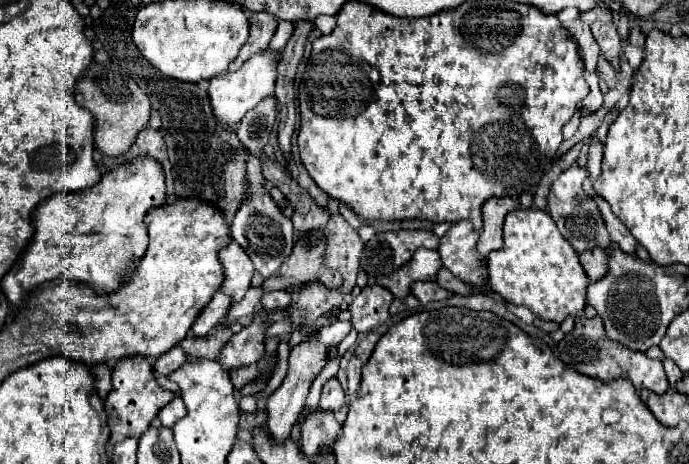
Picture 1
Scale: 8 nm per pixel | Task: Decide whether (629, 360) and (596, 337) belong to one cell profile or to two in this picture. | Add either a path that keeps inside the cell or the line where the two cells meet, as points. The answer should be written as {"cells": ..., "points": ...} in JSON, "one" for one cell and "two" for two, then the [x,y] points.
{"cells":"one","points":[[613,351]]}

